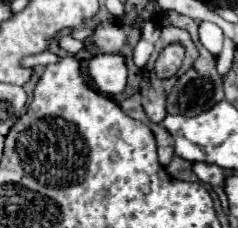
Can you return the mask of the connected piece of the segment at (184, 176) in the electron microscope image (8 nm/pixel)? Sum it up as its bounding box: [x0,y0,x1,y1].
[166,156,198,180]

